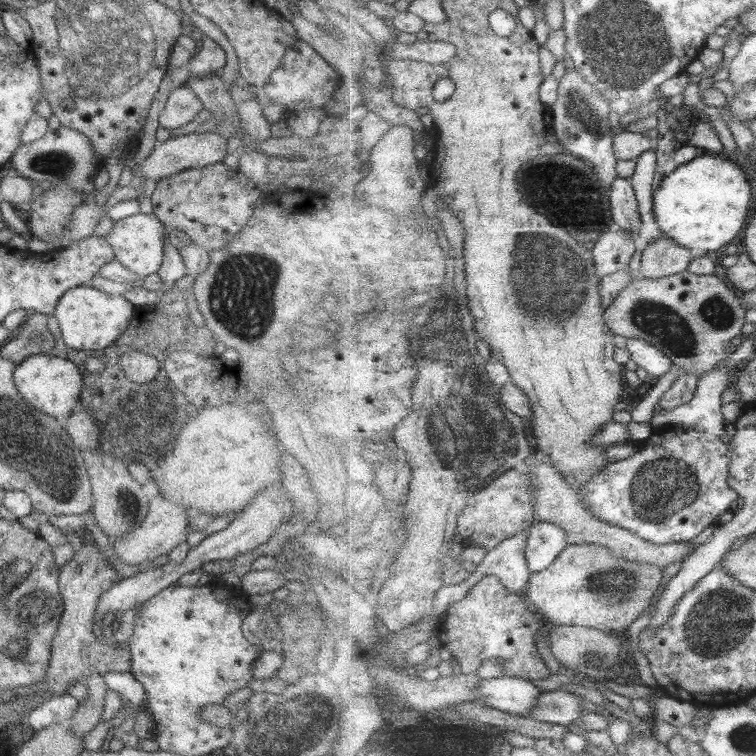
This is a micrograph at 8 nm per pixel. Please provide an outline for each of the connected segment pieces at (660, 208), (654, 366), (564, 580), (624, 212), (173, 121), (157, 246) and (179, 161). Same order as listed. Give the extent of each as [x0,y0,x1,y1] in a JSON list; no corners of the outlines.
[[655,153,752,255],[626,338,674,379],[525,544,666,633],[612,177,642,235],[159,86,203,130],[105,213,168,278],[134,131,228,185]]

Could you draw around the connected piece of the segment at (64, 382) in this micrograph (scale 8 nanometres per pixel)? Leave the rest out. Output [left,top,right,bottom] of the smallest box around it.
[13,353,82,426]

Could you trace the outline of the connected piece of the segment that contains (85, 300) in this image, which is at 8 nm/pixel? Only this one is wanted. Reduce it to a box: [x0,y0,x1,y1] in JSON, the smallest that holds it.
[53,285,135,351]

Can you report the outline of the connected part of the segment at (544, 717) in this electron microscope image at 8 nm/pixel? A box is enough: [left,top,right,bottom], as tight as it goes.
[530,690,583,726]

